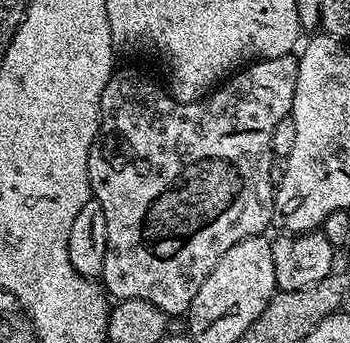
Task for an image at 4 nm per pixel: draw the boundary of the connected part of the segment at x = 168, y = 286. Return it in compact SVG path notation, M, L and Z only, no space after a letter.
M293 54L255 60L232 73L231 79L222 83L208 98L192 104L180 104L164 87L161 89L155 81L148 80L147 77L140 76L137 72L114 71L101 95L97 138L93 141L87 158L89 191L92 199L97 200L99 206L103 206L103 218L107 222L107 254L103 258L103 270L99 280L110 297L117 300L139 298L143 302L151 302L170 318L176 318L180 312L181 315L188 313L195 294L199 294L199 286L203 286L203 278L207 278L207 274L215 270L215 262L219 262L219 258L223 258L223 254L227 254L227 250L231 250L235 242L262 235L266 231L265 227L274 223L275 172L273 176L272 168L275 157L271 150L271 134L275 134L275 126L279 126L279 122L283 122L283 118L292 113L298 74L297 56Z

